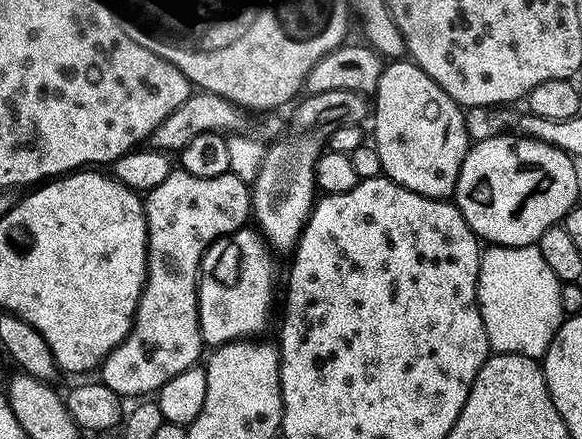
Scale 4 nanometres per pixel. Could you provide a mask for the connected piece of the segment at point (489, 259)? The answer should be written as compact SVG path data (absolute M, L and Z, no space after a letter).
M489 245L480 254L480 284L488 284L488 300L479 301L489 347L495 353L517 353L538 360L543 357L564 319L562 282L540 252L539 245Z

